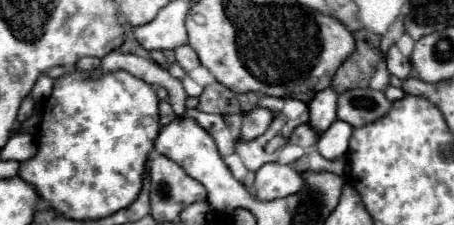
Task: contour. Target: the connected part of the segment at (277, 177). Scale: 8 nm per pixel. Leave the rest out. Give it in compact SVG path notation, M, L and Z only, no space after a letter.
M266 163L260 171L256 171L250 191L260 201L272 201L278 197L288 197L290 193L298 193L302 187L304 181L292 165Z

